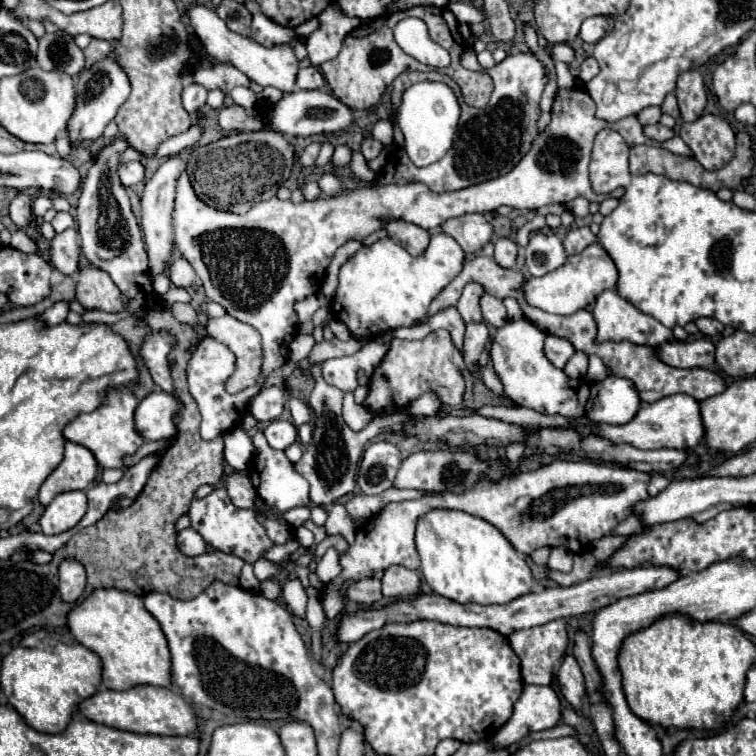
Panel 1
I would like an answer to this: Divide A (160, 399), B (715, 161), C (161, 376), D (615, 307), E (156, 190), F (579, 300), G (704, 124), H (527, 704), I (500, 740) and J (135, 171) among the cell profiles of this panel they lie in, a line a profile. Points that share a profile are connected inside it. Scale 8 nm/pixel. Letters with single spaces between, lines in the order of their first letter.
A
B G
C
D
E
F
H I
J

